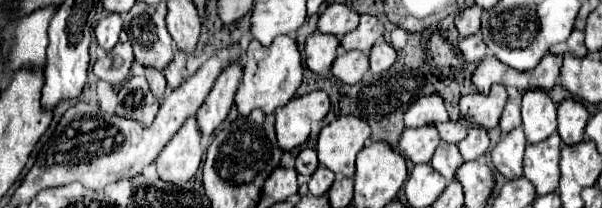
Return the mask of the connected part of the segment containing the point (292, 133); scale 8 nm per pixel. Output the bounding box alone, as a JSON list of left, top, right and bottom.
[275,90,329,152]

